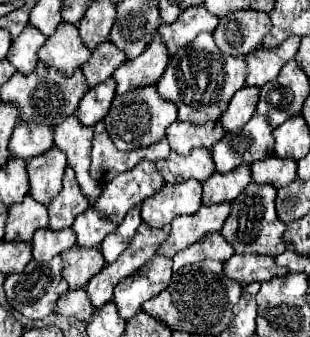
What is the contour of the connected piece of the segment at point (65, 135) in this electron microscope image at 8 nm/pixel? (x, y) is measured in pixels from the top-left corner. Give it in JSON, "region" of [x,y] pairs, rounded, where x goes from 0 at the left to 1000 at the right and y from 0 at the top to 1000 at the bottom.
{"region":[[[226,341],[213,359],[174,377],[174,430],[213,454],[219,490],[245,507],[245,537],[284,579],[290,602],[323,579],[329,555],[297,537],[290,501],[290,430],[297,430],[297,377],[271,377],[245,341]]]}

